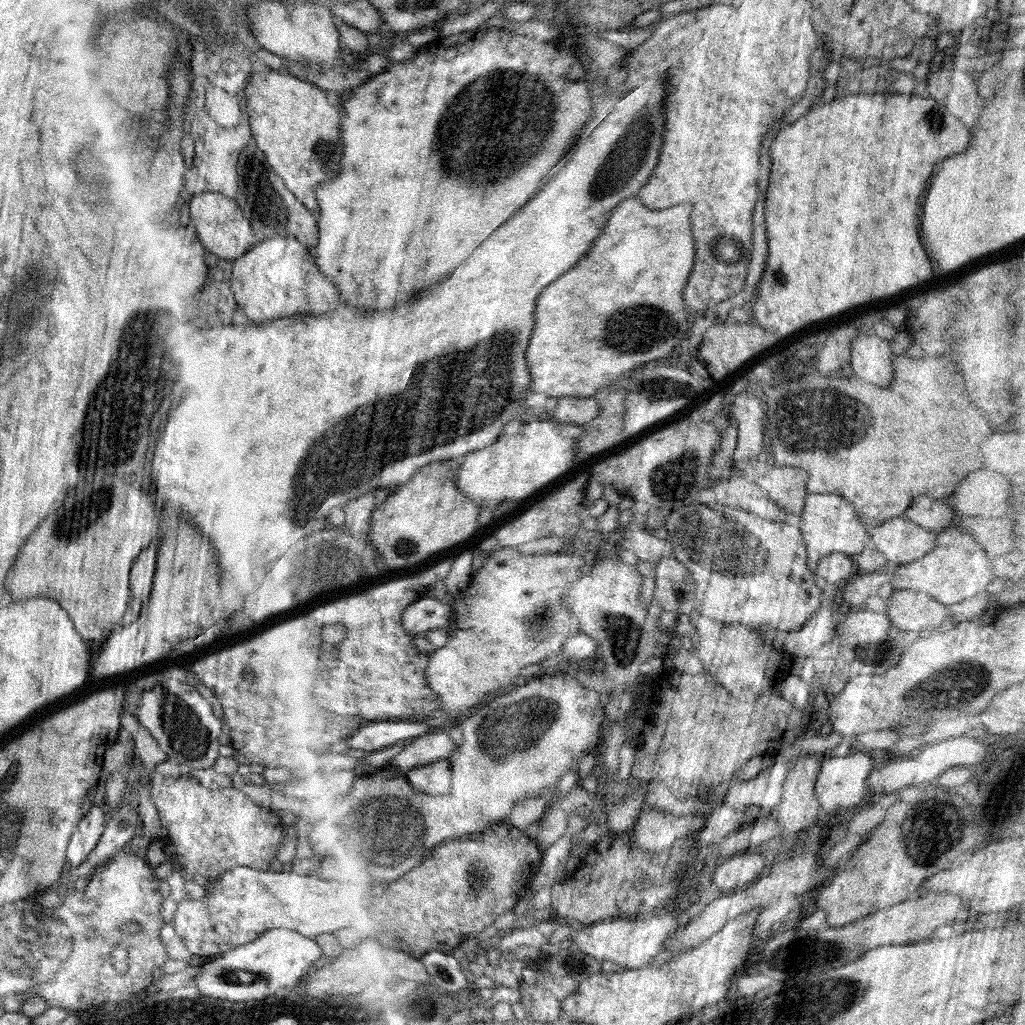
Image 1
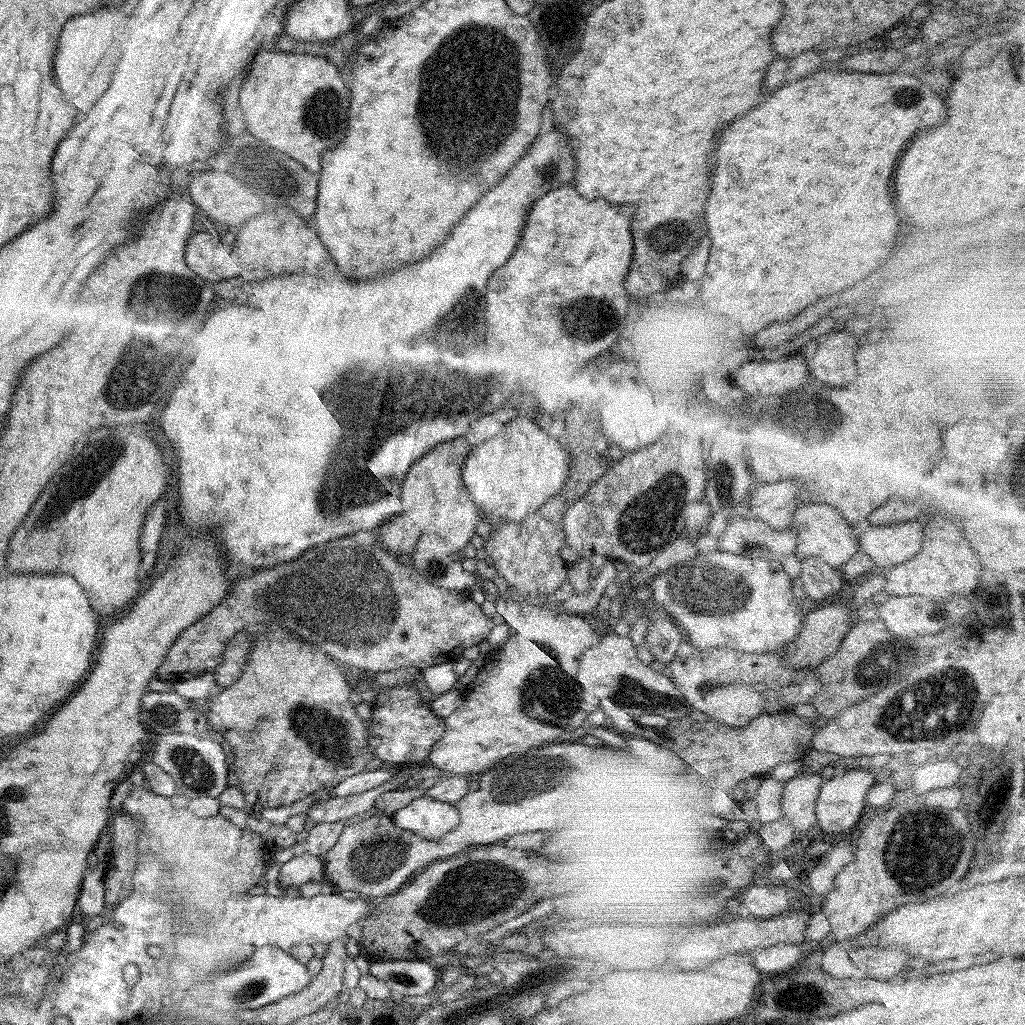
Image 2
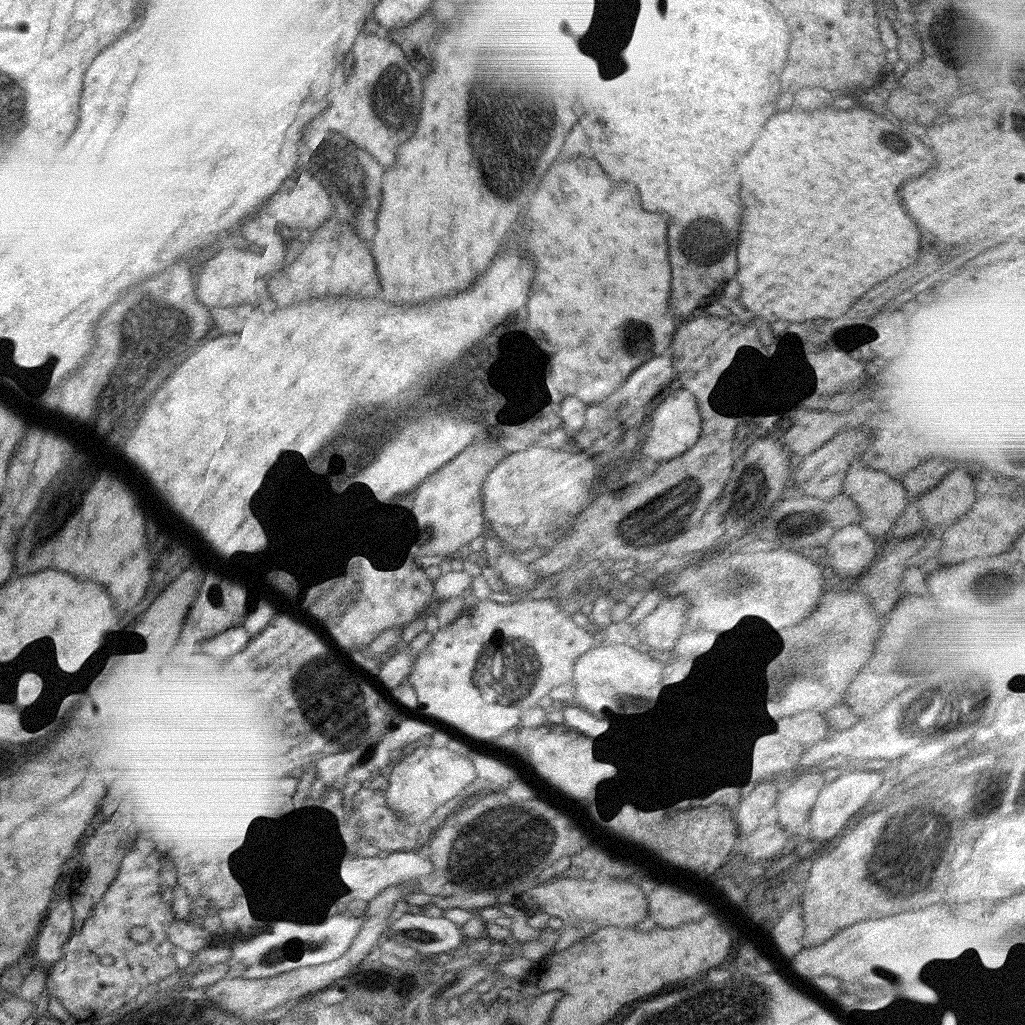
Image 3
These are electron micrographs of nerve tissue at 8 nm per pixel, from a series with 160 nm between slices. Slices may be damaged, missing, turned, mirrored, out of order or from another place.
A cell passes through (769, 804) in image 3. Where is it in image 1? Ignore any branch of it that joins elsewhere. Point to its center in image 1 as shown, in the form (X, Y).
(767, 790)

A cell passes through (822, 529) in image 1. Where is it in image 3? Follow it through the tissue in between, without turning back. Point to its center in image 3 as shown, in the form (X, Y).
(882, 500)

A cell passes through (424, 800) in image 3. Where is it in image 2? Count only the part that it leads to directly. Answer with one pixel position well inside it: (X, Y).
(432, 818)

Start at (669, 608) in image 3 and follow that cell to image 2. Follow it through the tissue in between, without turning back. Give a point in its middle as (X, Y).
(664, 637)

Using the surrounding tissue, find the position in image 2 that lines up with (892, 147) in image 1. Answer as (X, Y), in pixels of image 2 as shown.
(858, 122)

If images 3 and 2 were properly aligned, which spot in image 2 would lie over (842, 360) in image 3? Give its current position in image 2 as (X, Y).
(795, 380)

